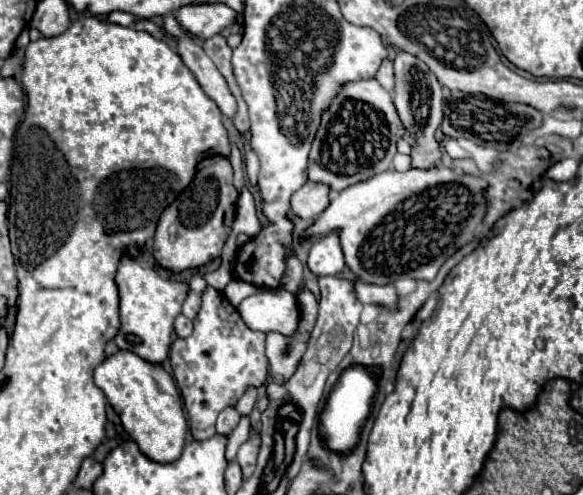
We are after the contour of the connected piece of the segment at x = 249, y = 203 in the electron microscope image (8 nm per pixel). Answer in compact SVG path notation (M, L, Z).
M243 189L237 201L237 213L235 213L235 223L233 223L233 235L245 233L251 239L263 229L257 213L255 213L255 201L249 193L249 189Z

